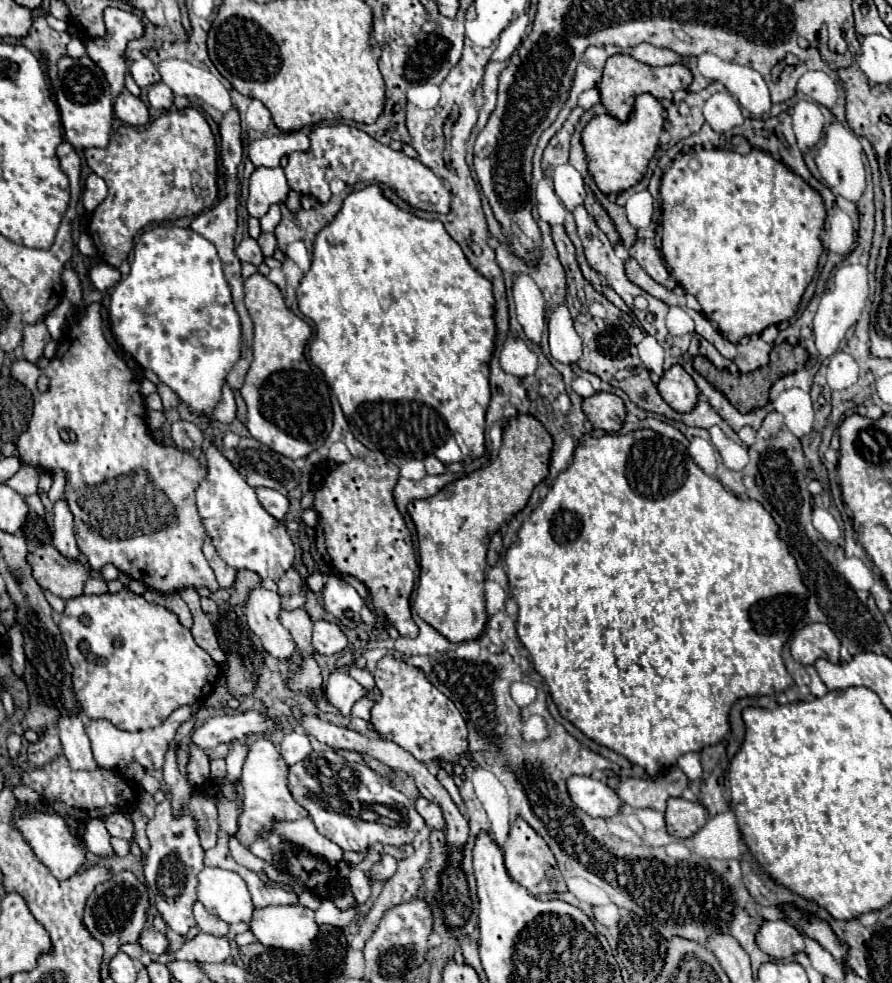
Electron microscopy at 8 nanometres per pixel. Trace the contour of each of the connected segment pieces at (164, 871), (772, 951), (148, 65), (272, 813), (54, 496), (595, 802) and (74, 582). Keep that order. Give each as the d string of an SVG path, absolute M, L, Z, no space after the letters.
M166 791L166 799L156 805L156 815L148 821L146 833L148 833L148 839L150 839L150 851L144 859L144 877L146 877L146 887L148 887L148 893L150 893L150 901L158 909L158 913L166 921L166 925L172 931L176 931L178 935L186 935L192 927L196 927L196 921L194 921L194 915L192 915L192 905L198 899L196 887L198 887L198 873L204 869L204 849L202 849L200 837L198 837L198 823L190 813L188 803L182 805L180 815L174 815L170 799L172 799L172 795Z
M784 919L764 921L756 933L756 943L766 955L778 961L788 959L804 949L802 933Z
M142 57L142 59L134 61L134 63L130 65L130 75L132 75L134 81L138 83L138 87L148 87L148 85L160 81L158 71L154 69L154 65L152 65L152 61L150 61L148 57Z
M258 737L250 743L244 767L242 767L242 787L244 787L244 807L242 807L242 815L238 819L238 841L248 847L254 839L260 837L262 829L270 829L272 827L272 819L286 819L286 821L296 821L296 819L304 819L308 817L308 813L292 799L290 791L288 791L288 767L282 761L278 747L266 739L266 737Z
M56 471L56 473L54 473L54 483L52 483L50 491L48 491L48 499L50 499L52 503L56 503L56 501L60 501L60 499L64 497L64 485L66 485L64 473L62 473L62 471Z
M570 777L566 787L572 803L590 817L612 817L622 805L618 795L594 777Z
M40 545L26 555L32 567L32 577L36 583L62 599L72 599L82 595L84 581L88 579L88 569L78 561L64 559L52 545Z

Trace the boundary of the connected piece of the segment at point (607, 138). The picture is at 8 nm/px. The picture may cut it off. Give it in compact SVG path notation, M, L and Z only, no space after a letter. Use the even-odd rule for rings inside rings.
M644 93L634 101L634 109L626 121L618 121L612 115L596 115L582 131L582 145L588 159L588 171L598 189L608 193L622 193L636 185L648 169L648 161L654 157L658 137L664 127L664 107L658 99Z

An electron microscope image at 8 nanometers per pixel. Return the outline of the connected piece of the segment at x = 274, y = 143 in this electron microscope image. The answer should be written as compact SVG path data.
M304 131L286 133L280 137L262 137L254 139L246 153L254 167L278 167L282 157L288 157L294 151L310 151L310 139Z

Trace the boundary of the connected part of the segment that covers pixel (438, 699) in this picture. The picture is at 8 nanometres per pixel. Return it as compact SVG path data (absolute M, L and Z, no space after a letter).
M384 657L374 671L374 681L380 689L380 699L372 707L370 723L384 739L400 745L420 763L436 759L452 763L468 749L468 727L464 717L448 697L436 691L436 687L416 671L416 667L408 667L394 657Z

